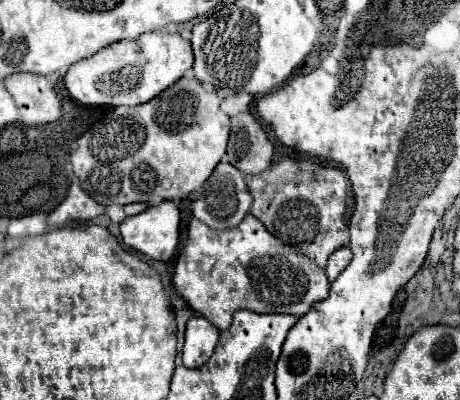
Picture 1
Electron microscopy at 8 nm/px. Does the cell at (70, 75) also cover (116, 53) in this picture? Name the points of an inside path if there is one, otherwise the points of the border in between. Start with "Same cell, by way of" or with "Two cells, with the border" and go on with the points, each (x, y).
Same cell, by way of (96, 68)

